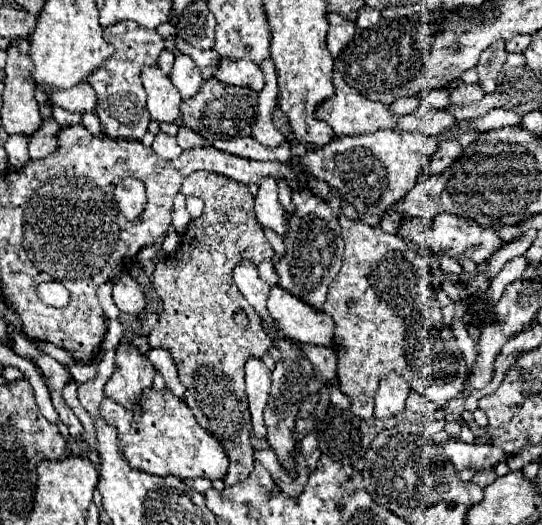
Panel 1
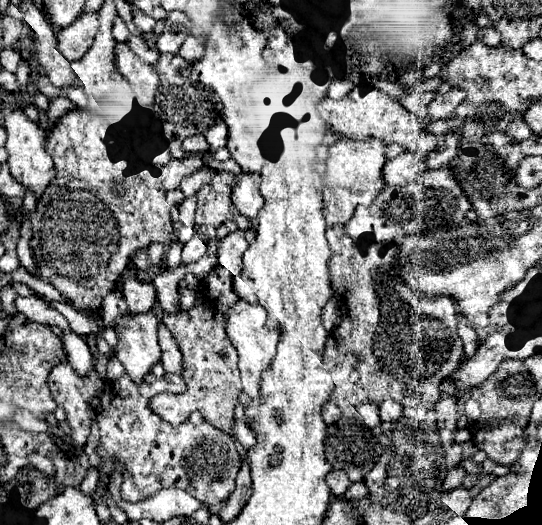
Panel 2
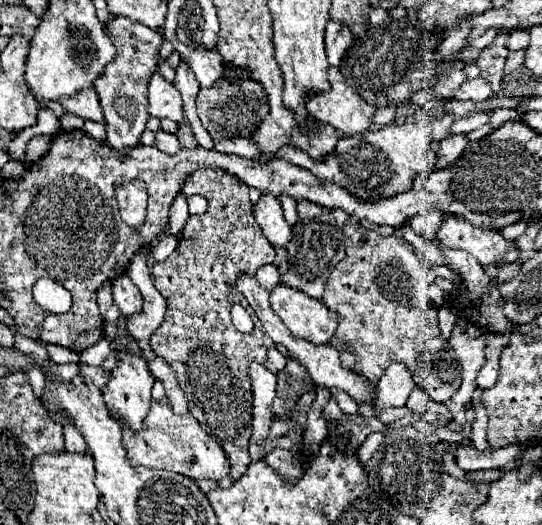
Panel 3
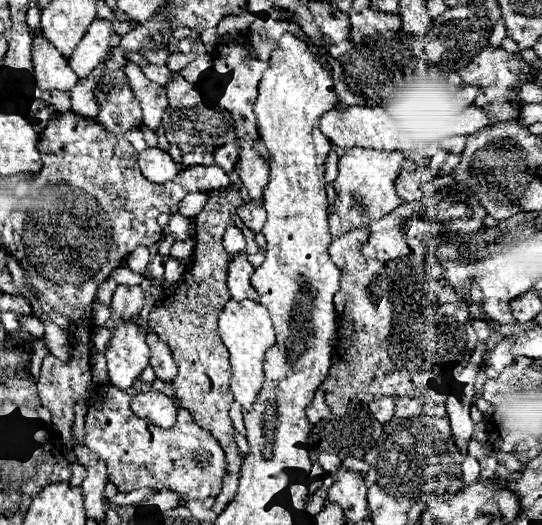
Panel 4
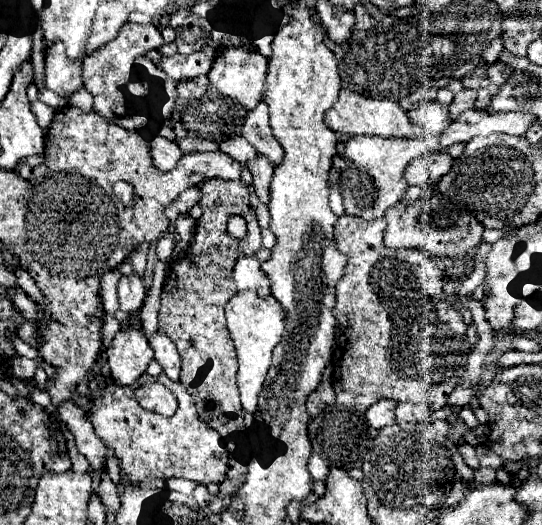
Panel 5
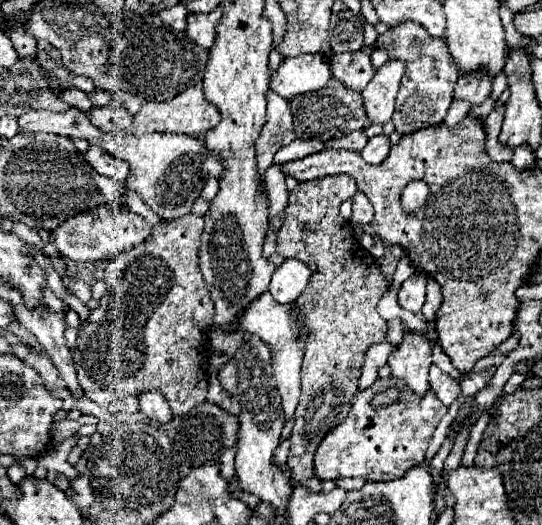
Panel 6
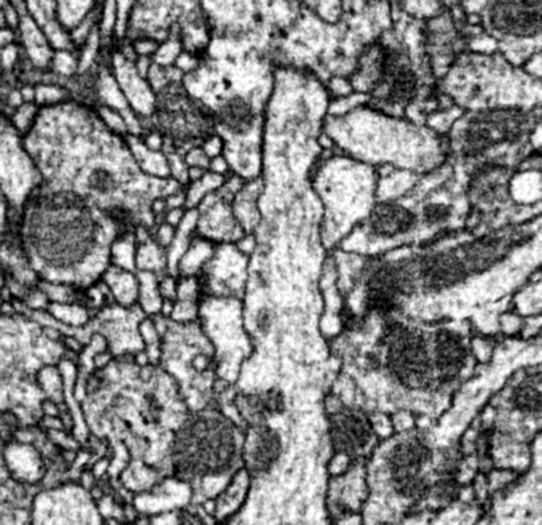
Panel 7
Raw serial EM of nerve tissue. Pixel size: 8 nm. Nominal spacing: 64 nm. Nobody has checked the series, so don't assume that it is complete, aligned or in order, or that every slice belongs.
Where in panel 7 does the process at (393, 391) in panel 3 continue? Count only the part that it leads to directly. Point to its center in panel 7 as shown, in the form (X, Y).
(381, 425)

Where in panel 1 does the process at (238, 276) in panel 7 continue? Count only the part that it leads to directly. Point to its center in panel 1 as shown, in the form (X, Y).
(257, 292)

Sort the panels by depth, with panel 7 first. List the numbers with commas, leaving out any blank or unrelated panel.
7, 2, 4, 5, 6, 1, 3

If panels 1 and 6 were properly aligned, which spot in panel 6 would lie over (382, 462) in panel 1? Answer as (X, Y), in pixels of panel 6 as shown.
(159, 462)

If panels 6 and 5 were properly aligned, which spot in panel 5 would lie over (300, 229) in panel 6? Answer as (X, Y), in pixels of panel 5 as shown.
(241, 229)

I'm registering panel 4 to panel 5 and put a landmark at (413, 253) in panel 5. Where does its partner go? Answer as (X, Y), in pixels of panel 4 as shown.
(417, 243)

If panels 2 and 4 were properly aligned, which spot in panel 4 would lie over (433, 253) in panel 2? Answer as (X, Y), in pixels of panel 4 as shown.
(445, 252)

